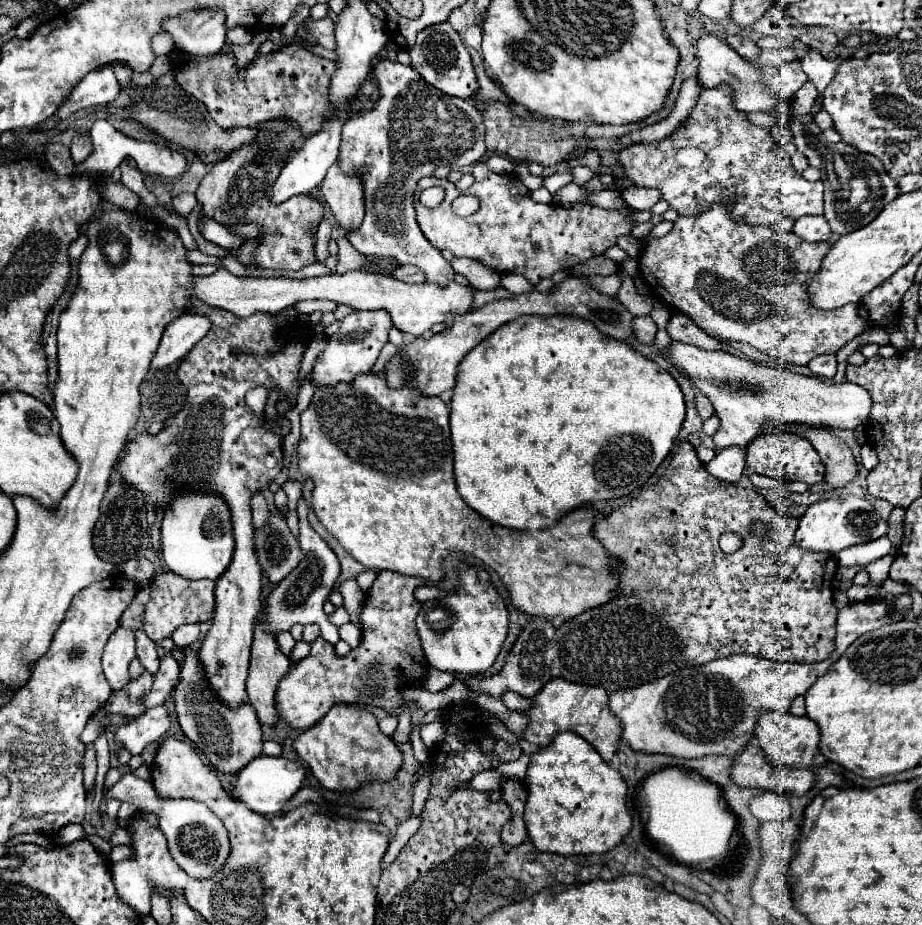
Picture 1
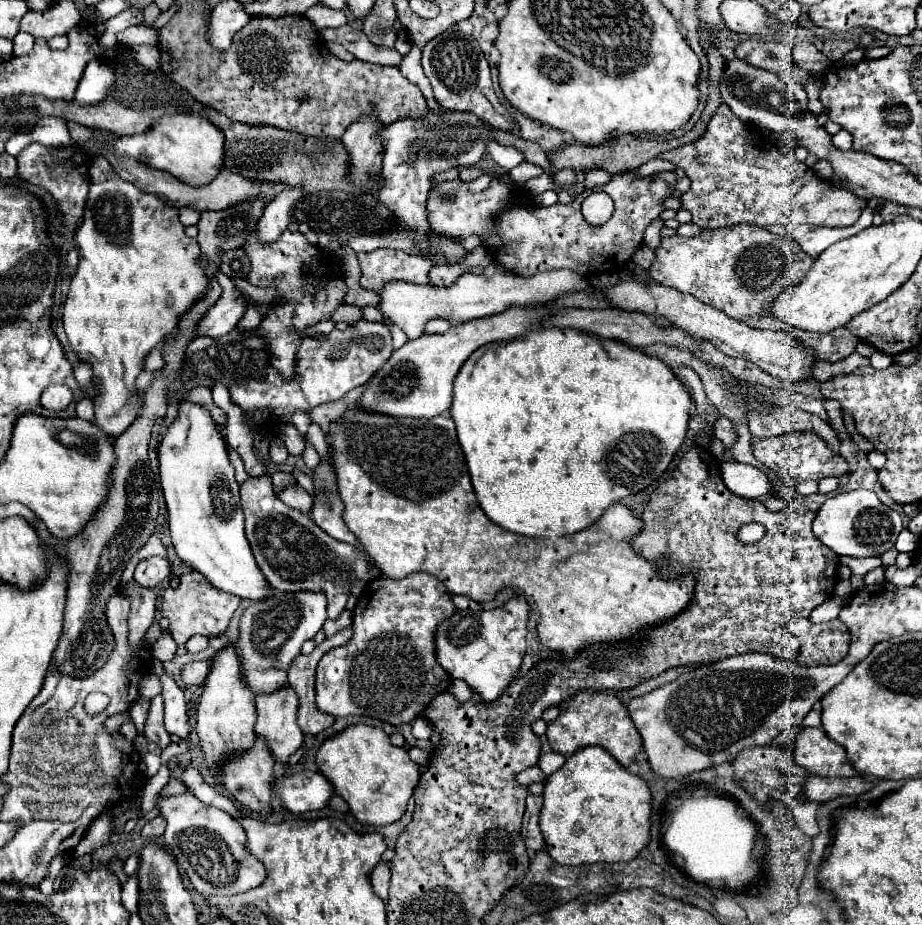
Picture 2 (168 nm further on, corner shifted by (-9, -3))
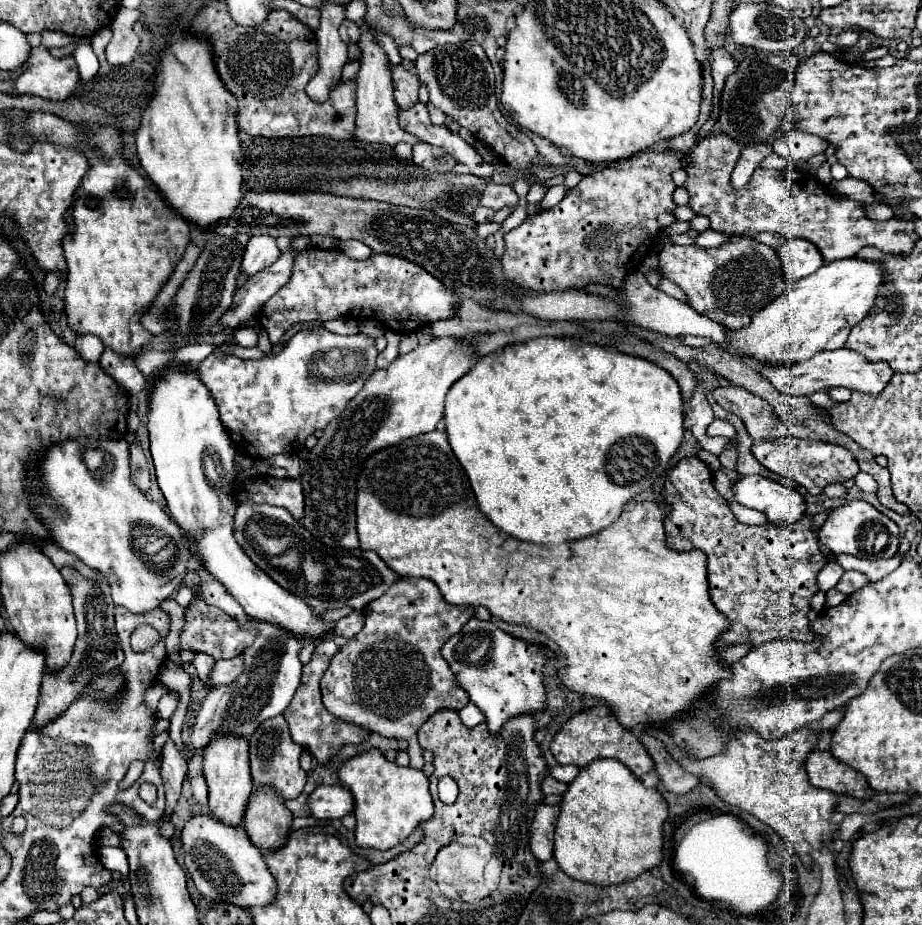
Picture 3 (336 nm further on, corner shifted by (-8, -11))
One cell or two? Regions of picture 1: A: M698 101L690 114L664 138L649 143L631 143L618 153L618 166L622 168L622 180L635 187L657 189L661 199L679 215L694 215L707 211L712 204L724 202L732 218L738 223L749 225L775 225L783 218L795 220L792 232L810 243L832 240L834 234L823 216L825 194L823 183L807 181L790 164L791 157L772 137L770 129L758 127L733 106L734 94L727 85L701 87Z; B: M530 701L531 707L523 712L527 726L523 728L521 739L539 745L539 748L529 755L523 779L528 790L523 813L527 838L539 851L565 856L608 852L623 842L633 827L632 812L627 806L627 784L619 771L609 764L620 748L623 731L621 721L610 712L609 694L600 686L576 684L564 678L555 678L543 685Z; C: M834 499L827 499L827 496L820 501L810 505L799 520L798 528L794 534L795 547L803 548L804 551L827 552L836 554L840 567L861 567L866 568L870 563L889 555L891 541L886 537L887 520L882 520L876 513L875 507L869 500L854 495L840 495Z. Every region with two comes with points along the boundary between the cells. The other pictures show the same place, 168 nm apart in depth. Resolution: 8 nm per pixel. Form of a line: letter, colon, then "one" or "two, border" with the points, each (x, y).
A: two, border (822, 215), (805, 214), (795, 220)
B: two, border (539, 748), (546, 746), (558, 732), (563, 730), (573, 731), (579, 734), (608, 762)
C: two, border (885, 536), (846, 546), (837, 554)

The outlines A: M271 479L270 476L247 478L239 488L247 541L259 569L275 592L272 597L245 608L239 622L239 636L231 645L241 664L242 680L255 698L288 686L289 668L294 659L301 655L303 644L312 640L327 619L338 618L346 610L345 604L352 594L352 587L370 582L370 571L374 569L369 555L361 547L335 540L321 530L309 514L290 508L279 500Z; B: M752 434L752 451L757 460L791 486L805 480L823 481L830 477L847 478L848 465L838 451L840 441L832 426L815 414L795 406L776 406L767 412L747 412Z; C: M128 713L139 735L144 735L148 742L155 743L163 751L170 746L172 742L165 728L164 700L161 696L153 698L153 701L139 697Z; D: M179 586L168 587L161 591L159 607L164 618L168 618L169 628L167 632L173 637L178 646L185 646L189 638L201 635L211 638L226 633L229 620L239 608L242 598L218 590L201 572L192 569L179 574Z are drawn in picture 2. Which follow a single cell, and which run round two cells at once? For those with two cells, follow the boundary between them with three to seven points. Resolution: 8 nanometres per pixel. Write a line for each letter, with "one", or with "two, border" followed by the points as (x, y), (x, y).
A: two, border (274, 593), (302, 590), (321, 592), (325, 596), (325, 611), (328, 618)
B: two, border (752, 437), (771, 437), (797, 430), (812, 431), (837, 451)
C: two, border (151, 701), (143, 726), (144, 734)
D: one

